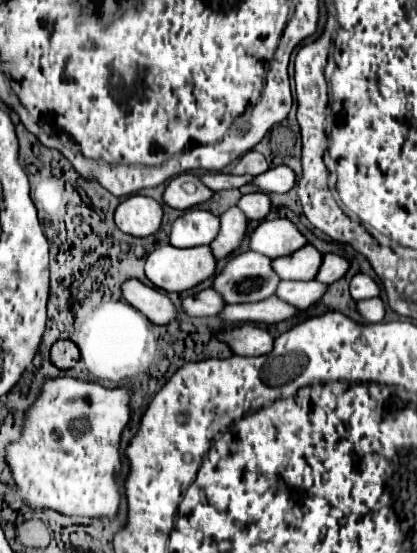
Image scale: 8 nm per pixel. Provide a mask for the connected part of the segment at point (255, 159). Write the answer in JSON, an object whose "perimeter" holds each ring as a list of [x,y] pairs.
{"perimeter":[[[248,151],[248,153],[244,153],[238,159],[238,163],[234,165],[232,173],[234,175],[244,175],[244,173],[248,173],[248,175],[260,175],[266,169],[268,169],[268,163],[266,163],[264,155],[258,153],[258,151]]]}

